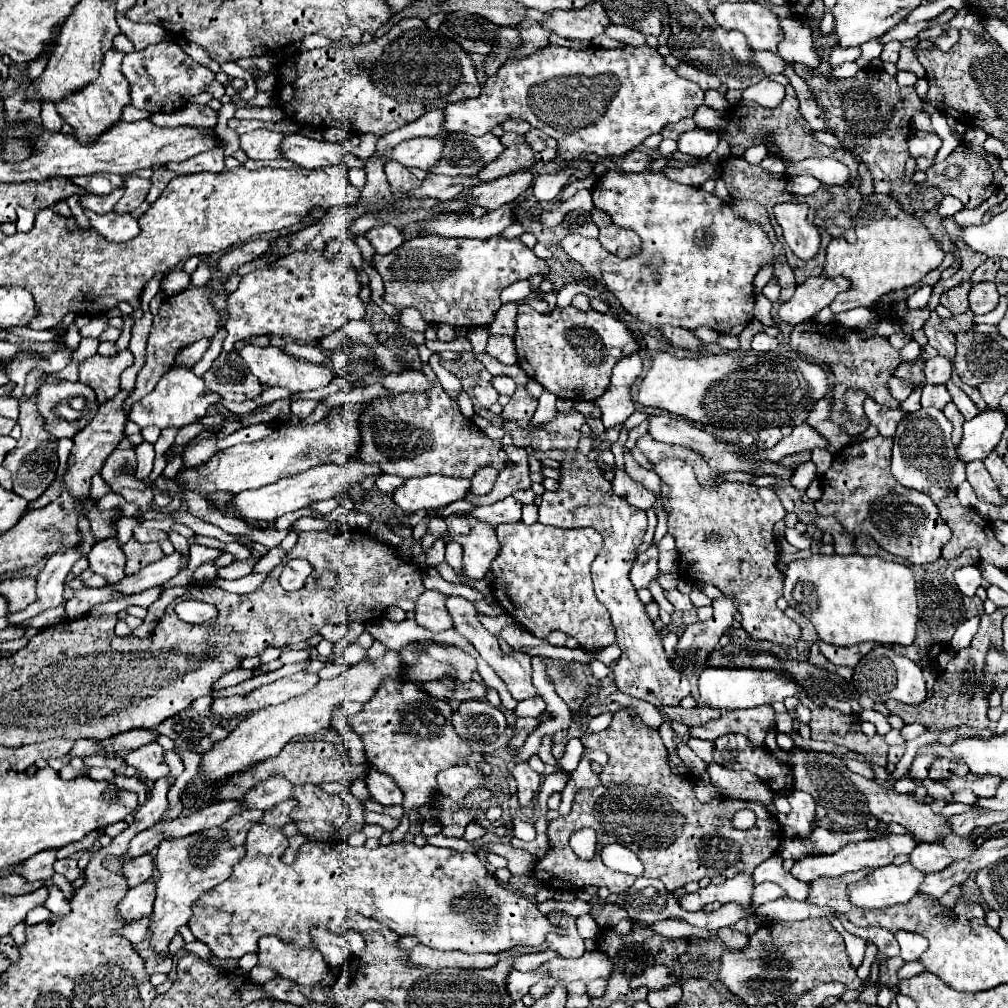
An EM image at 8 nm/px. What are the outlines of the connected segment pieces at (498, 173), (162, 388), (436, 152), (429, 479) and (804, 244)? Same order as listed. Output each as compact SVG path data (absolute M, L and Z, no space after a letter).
M503 133L501 135L501 143L503 143L503 153L491 161L491 165L485 165L479 173L477 179L479 181L491 181L497 177L503 177L505 173L513 173L519 169L527 169L535 163L533 159L533 151L527 145L523 135L517 133Z
M171 367L159 381L159 385L141 401L137 401L131 407L129 419L135 421L141 429L147 425L157 425L159 429L165 427L185 427L189 423L195 423L199 417L207 415L207 407L211 403L217 403L219 397L211 393L199 377L193 375L189 367Z
M443 131L437 137L417 137L411 141L405 141L397 147L391 147L383 153L383 161L399 161L407 167L419 167L427 171L431 165L437 163L443 151L443 141L441 141Z
M427 475L419 479L407 479L395 493L393 501L403 511L433 511L465 497L469 479L453 479L443 475Z
M783 203L773 211L791 251L799 259L813 259L819 251L819 231L807 219L807 205Z

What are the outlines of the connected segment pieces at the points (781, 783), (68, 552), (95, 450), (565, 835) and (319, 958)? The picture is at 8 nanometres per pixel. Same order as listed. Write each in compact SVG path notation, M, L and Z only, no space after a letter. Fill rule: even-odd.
M739 733L715 739L715 763L729 769L747 769L773 787L775 793L785 795L793 789L793 769L771 757L766 746L753 745Z
M75 545L75 549L65 549L63 553L55 553L55 557L49 557L45 567L37 575L37 601L31 603L27 609L9 615L11 625L19 625L25 619L39 615L41 611L49 607L57 607L63 603L63 583L71 567L77 559L83 557L81 545Z
M117 393L111 401L105 401L101 407L99 407L99 413L95 415L95 419L85 427L81 429L75 437L73 437L73 449L71 449L71 455L67 459L67 467L65 467L65 473L61 477L57 477L49 487L47 491L35 501L35 503L29 503L27 511L33 511L33 509L39 509L43 505L49 505L51 501L55 501L55 497L59 497L59 493L63 493L63 489L67 489L67 493L71 493L71 497L89 497L89 491L91 491L91 479L95 473L101 471L107 455L117 447L117 443L121 441L123 437L123 427L125 427L125 413L123 413L123 401L129 397L129 393Z
M633 707L615 711L611 725L601 733L583 731L581 741L587 749L605 751L609 761L601 765L601 773L597 773L601 785L577 791L571 813L549 823L549 849L533 867L533 875L543 885L563 888L563 891L589 885L607 887L611 893L625 891L633 883L631 875L611 871L601 863L599 851L607 843L621 843L631 849L645 865L643 877L661 879L667 891L675 891L703 877L733 877L739 871L753 873L759 863L775 855L783 839L779 821L759 803L735 803L731 799L699 803L693 793L693 783L685 781L685 775L671 771L667 749L657 729L647 727ZM743 807L749 807L757 817L755 825L745 831L735 829L731 823L733 815ZM583 827L593 827L597 833L597 853L589 861L579 859L569 847L571 833Z
M271 935L261 937L257 957L259 957L257 965L269 967L277 975L291 979L299 985L313 987L317 983L319 985L335 983L335 977L331 975L331 969L319 951L285 945L283 941L279 941L279 937Z

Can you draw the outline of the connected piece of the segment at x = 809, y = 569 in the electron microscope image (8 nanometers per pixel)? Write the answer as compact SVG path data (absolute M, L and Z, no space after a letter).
M821 555L791 561L785 569L783 597L817 629L821 641L851 647L863 641L911 645L919 621L913 571L901 563L863 555Z

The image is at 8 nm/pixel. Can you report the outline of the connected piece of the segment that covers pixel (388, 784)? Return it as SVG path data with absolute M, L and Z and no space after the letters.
M371 767L367 773L367 789L371 797L381 805L399 805L403 801L403 793L395 781L391 781L391 777L385 773L375 771L375 767Z

